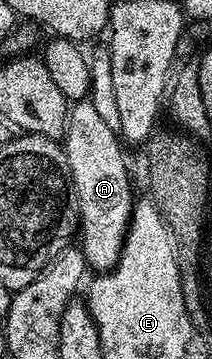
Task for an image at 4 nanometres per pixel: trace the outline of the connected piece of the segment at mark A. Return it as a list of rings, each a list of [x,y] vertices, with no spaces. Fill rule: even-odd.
[[[77,101],[70,106],[63,146],[77,201],[80,249],[85,254],[86,264],[94,272],[109,271],[117,264],[125,248],[125,235],[133,217],[135,194],[129,180],[129,167],[125,164],[126,148],[118,132],[103,122],[95,105],[88,101]]]

